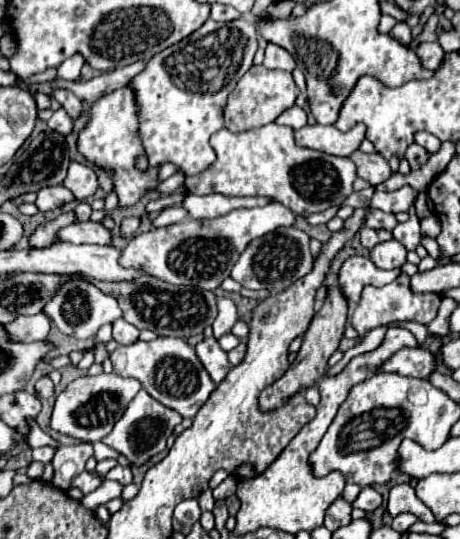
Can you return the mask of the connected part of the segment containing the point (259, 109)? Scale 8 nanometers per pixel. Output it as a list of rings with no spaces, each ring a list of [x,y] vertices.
[[[251,66],[245,76],[237,82],[235,90],[229,94],[229,102],[225,106],[225,128],[231,132],[243,132],[249,128],[265,126],[275,122],[275,118],[291,108],[297,98],[297,86],[293,82],[291,72],[283,70],[267,70],[265,66]]]

